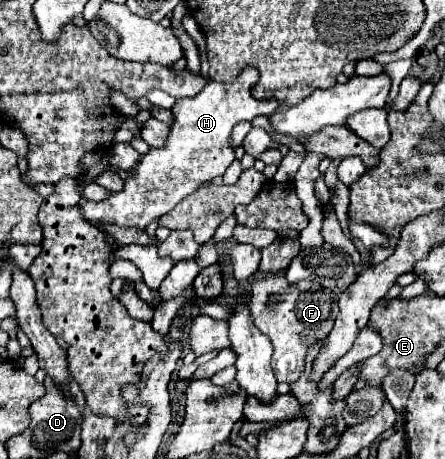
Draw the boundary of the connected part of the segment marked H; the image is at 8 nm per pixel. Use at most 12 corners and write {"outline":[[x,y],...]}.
{"outline":[[259,71],[211,81],[171,109],[121,193],[83,217],[145,229],[235,159],[233,127],[281,105]]}

